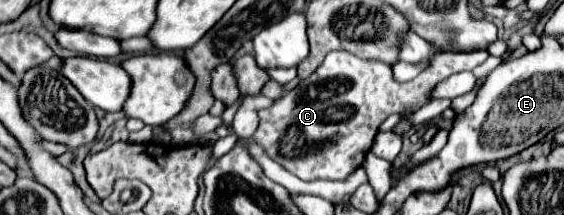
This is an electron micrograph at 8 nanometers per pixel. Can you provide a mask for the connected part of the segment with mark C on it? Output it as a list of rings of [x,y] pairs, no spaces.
[[[345,51],[327,53],[321,67],[295,89],[259,113],[261,123],[253,135],[271,159],[303,181],[345,179],[363,165],[373,145],[377,127],[391,115],[407,109],[419,109],[429,101],[431,89],[445,77],[461,71],[473,71],[489,57],[487,51],[439,53],[423,73],[407,83],[393,79],[391,67],[379,61],[363,61]]]

